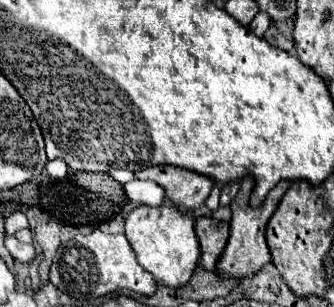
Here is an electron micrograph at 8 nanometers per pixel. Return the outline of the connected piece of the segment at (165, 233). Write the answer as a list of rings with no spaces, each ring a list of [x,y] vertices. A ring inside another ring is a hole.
[[[140,205],[126,215],[126,237],[136,253],[138,265],[152,273],[158,283],[168,287],[182,287],[194,273],[200,261],[200,243],[196,239],[194,221],[176,207]]]

